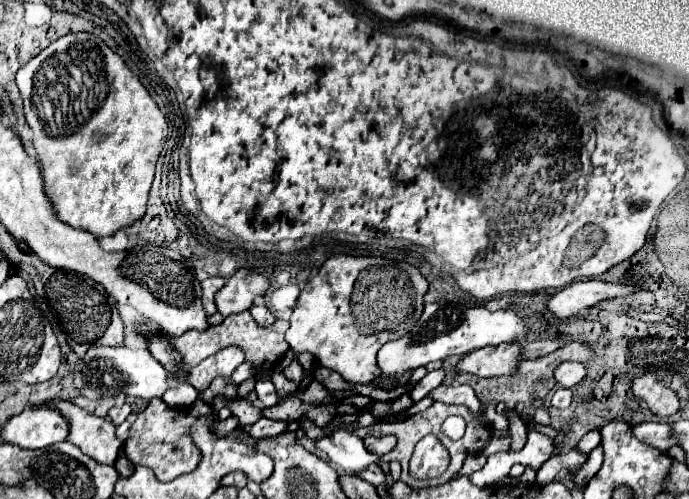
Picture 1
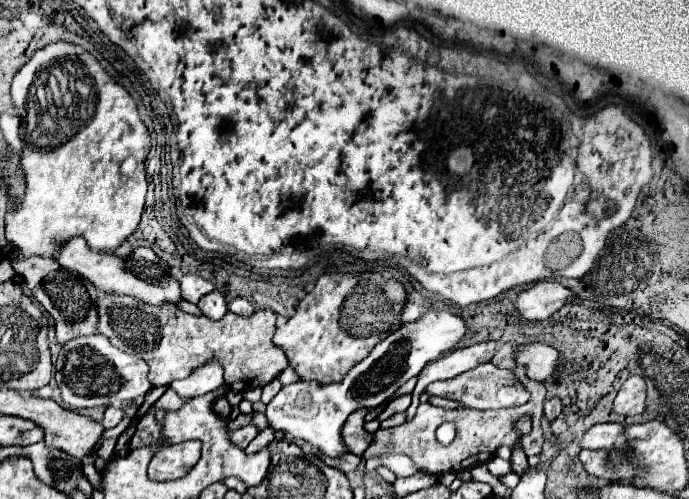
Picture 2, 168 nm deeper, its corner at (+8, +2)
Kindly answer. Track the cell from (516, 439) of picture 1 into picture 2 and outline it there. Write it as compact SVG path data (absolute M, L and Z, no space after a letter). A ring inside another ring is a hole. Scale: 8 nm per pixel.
M516 445L512 449L512 471L518 473L518 475L522 475L526 471L526 467L528 467L526 455L524 455L524 451L520 451L520 445Z

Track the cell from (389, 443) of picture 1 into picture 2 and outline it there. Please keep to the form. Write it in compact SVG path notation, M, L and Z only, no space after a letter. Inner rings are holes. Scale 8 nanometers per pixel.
M356 411L348 417L344 429L342 429L342 435L344 435L344 443L346 447L350 449L350 453L362 457L364 451L368 449L368 445L372 443L372 435L368 431L364 431L362 427L362 413Z

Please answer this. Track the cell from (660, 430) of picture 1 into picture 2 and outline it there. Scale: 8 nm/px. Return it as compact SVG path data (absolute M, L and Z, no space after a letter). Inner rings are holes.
M602 423L590 427L582 441L582 449L622 449L626 447L628 439L624 437L624 425L622 423Z

